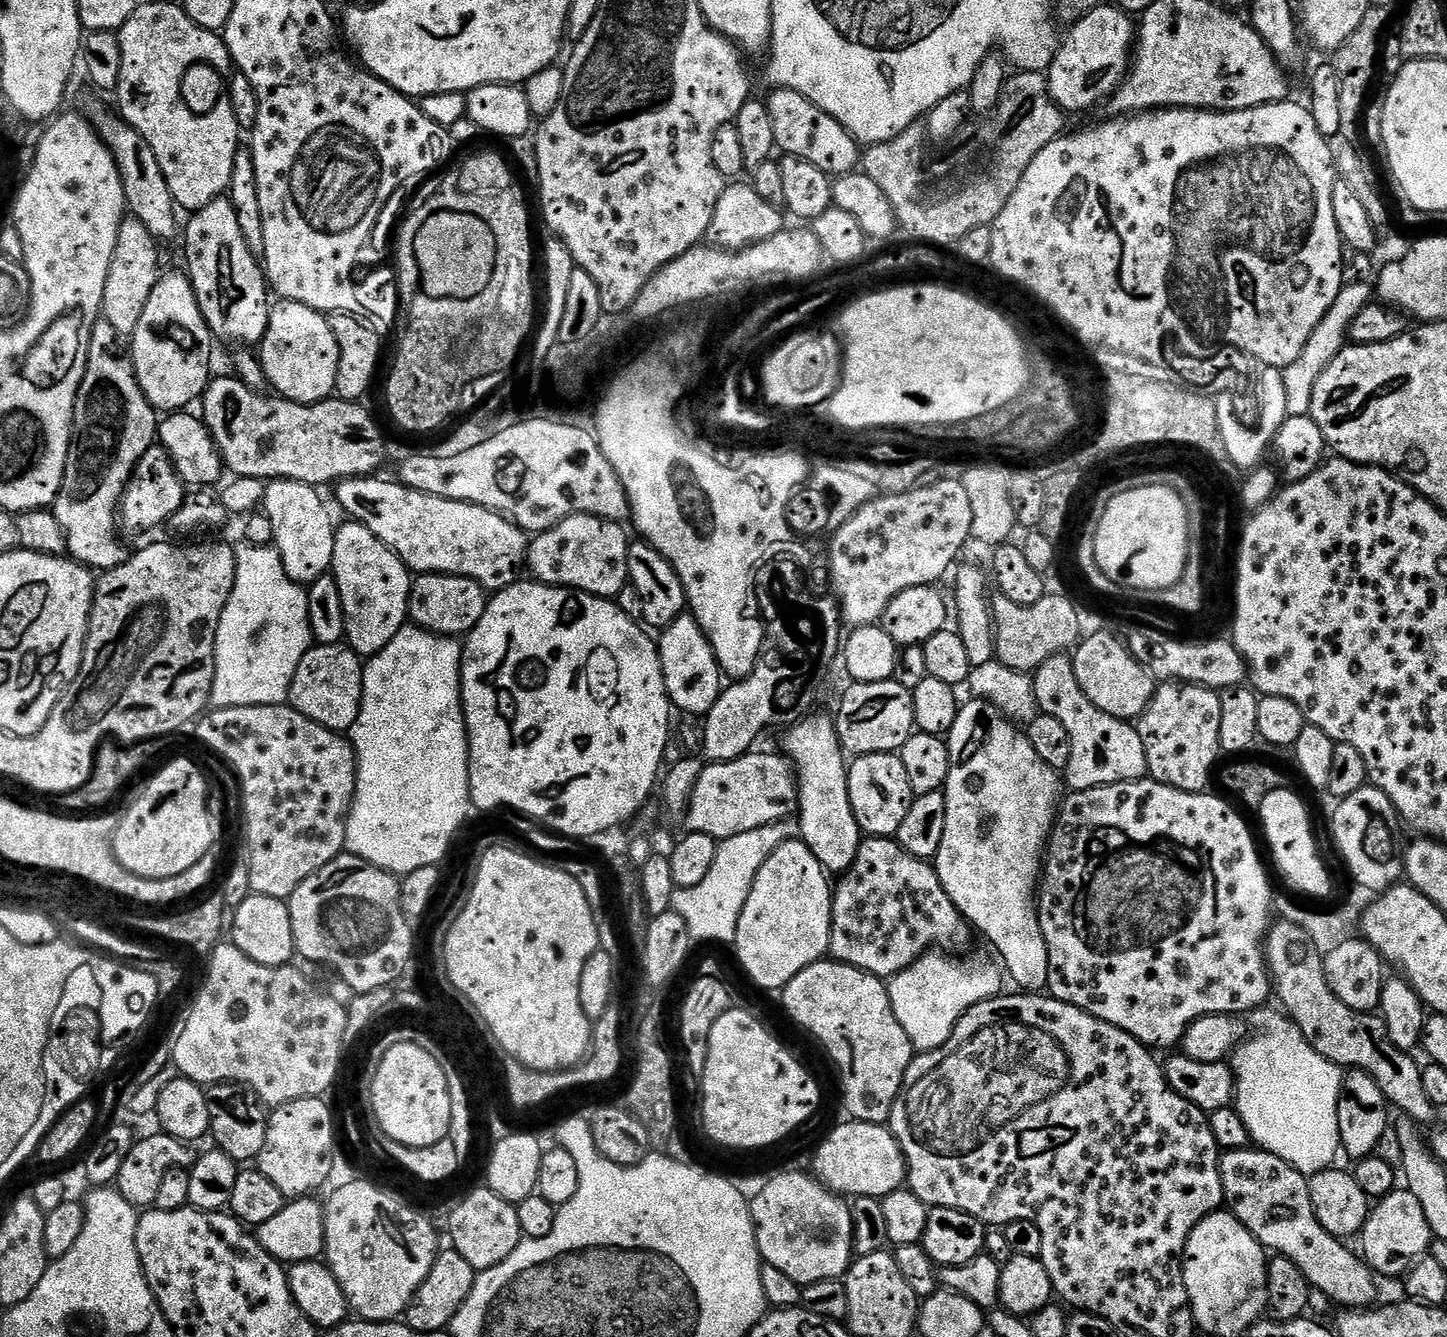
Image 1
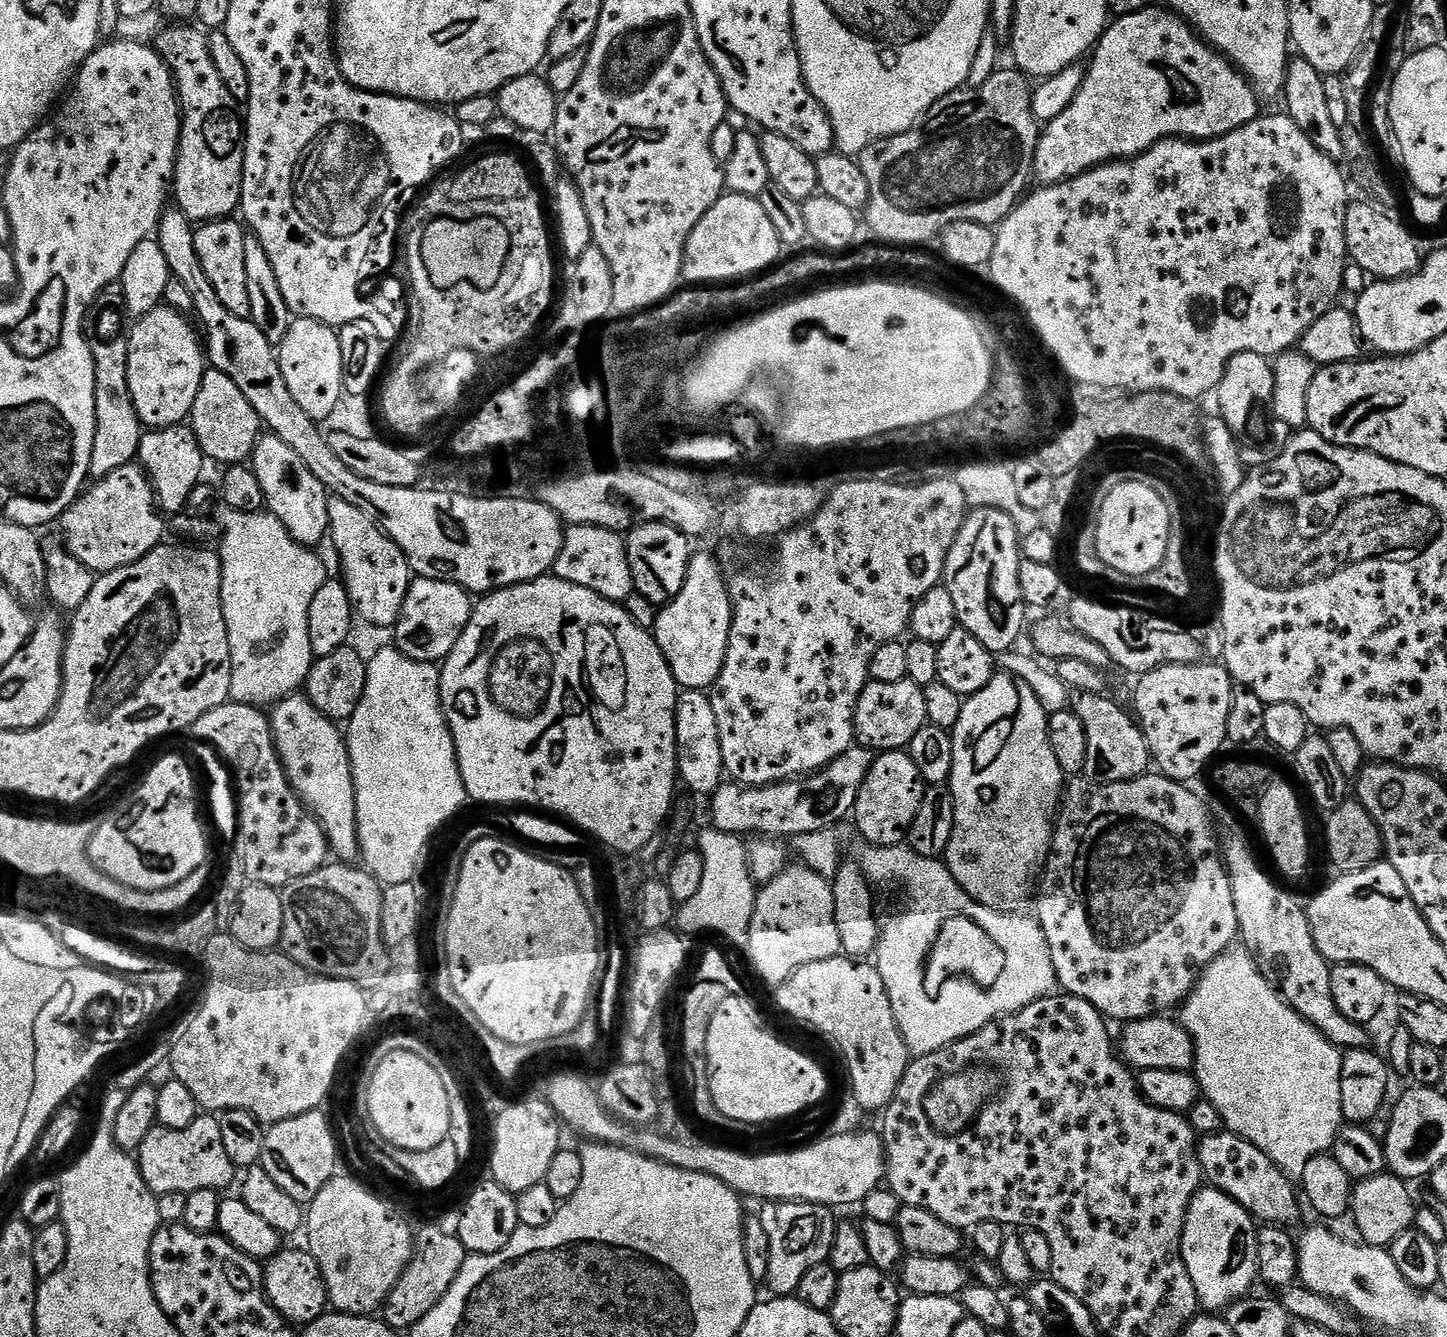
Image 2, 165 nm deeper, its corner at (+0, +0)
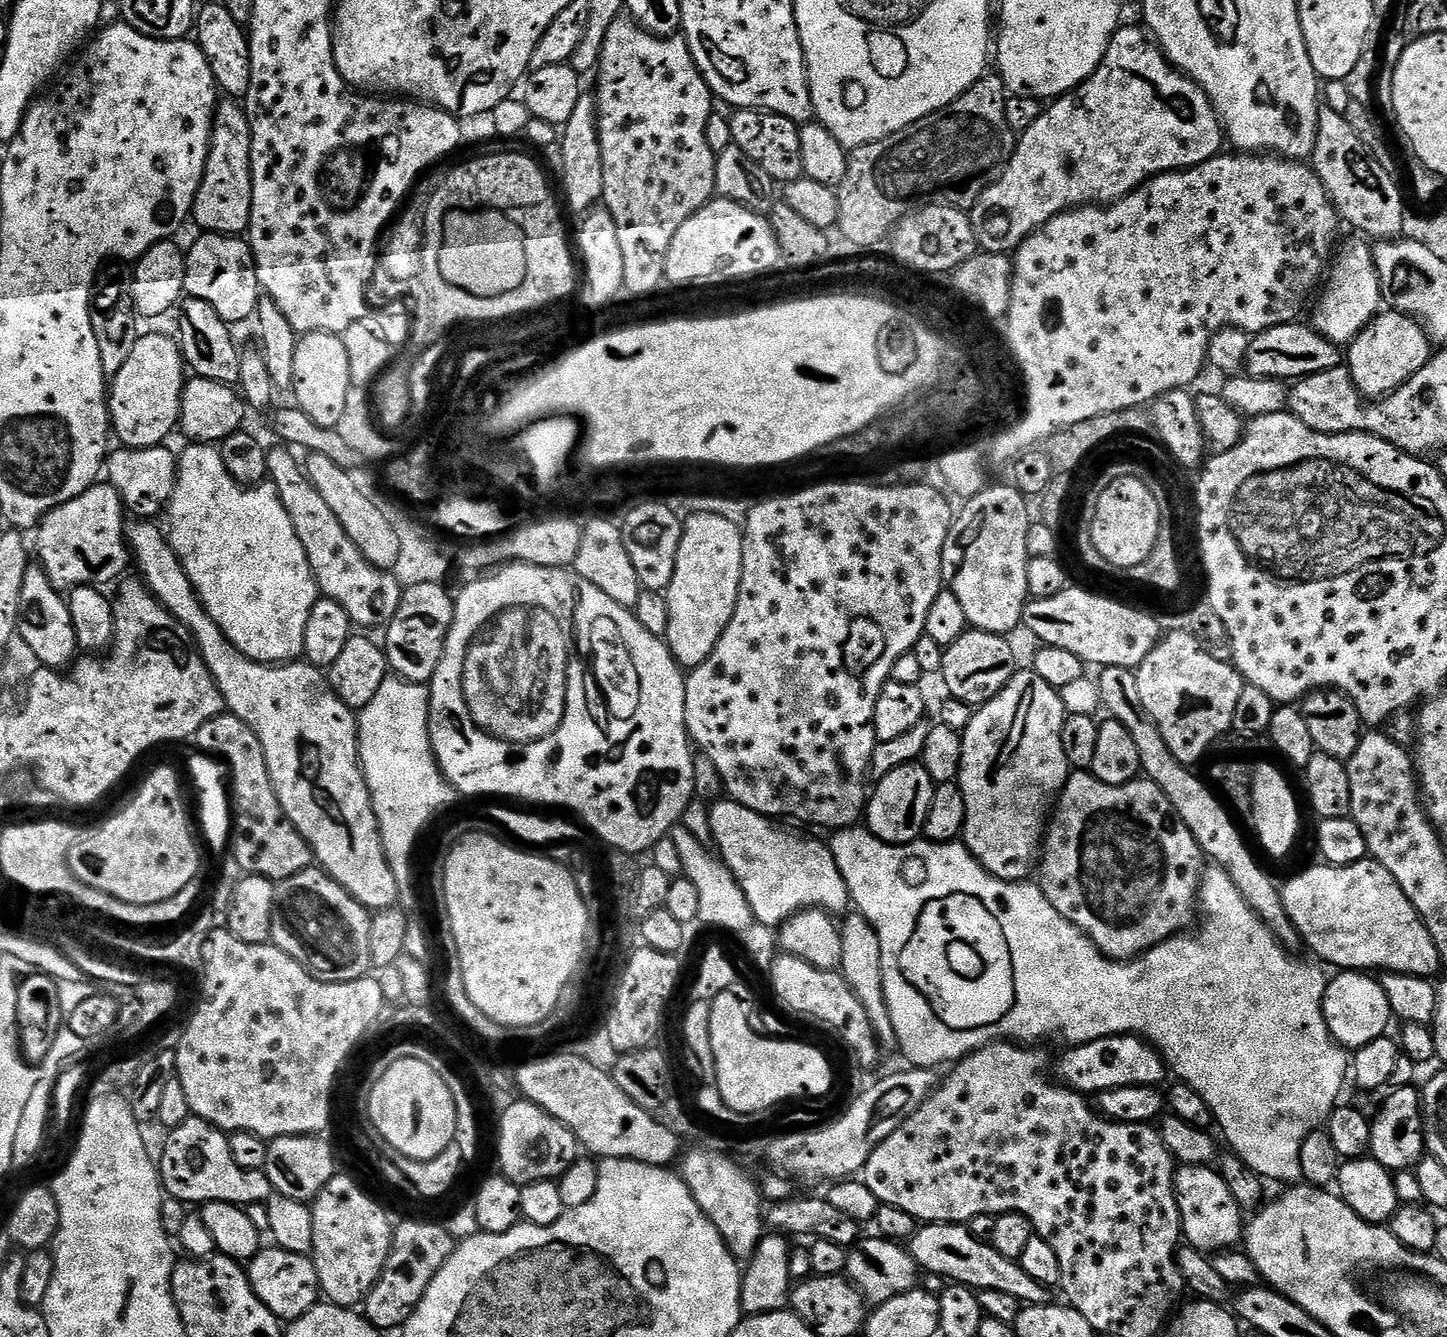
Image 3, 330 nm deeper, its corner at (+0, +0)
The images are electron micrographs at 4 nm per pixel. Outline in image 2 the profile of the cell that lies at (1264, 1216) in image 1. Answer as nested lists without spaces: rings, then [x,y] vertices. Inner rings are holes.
[[[1231,1130],[1215,1132],[1213,1136],[1199,1137],[1196,1153],[1200,1168],[1204,1171],[1204,1180],[1219,1192],[1234,1198],[1234,1202],[1245,1208],[1253,1220],[1264,1226],[1292,1226],[1299,1218],[1302,1200],[1293,1177],[1286,1175],[1261,1148],[1249,1140],[1243,1140]]]

